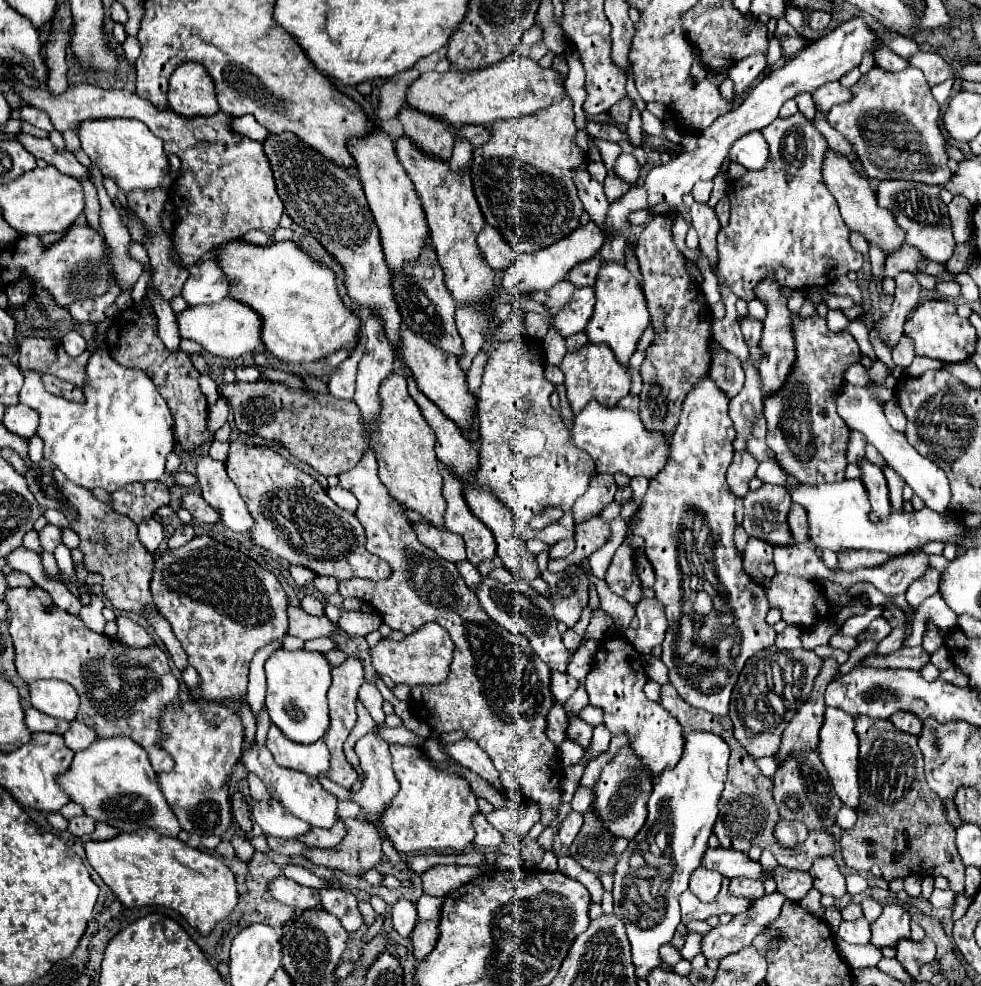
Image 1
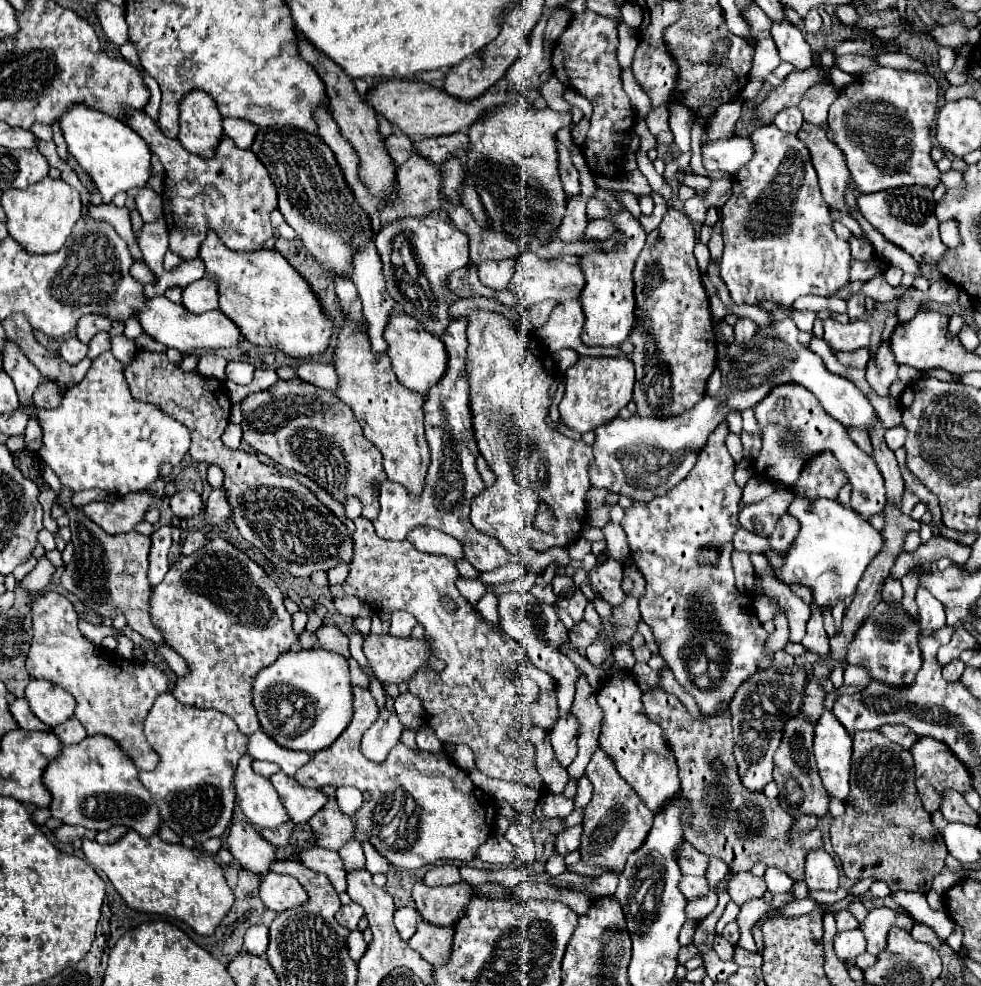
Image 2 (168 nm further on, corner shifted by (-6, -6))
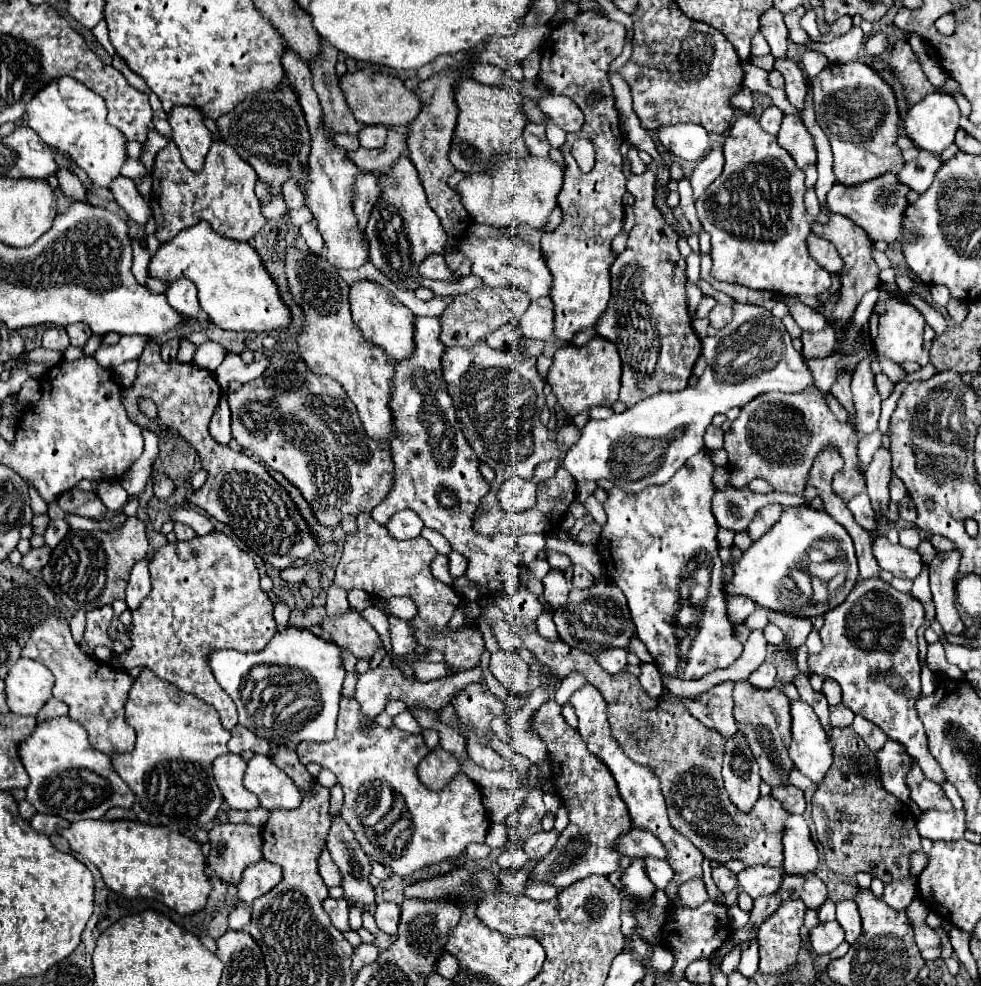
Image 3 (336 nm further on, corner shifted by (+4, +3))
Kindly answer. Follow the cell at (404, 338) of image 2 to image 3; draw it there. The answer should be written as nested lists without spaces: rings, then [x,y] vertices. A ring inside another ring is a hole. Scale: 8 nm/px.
[[[358,281],[350,287],[350,305],[352,305],[352,317],[354,317],[356,325],[360,325],[366,341],[384,349],[396,363],[400,363],[412,355],[412,349],[416,349],[414,315],[408,307],[404,307],[400,301],[396,301],[388,289],[384,289],[382,285],[374,283],[374,281]]]

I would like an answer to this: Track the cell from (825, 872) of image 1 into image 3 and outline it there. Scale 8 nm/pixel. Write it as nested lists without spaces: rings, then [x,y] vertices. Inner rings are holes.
[[[790,815],[784,825],[784,873],[814,873],[820,857],[802,815]]]

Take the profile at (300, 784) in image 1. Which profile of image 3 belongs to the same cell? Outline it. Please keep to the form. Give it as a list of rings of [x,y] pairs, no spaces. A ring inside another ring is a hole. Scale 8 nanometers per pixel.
[[[256,755],[246,769],[244,785],[258,795],[264,809],[296,809],[302,793],[296,783],[274,765],[270,757]]]

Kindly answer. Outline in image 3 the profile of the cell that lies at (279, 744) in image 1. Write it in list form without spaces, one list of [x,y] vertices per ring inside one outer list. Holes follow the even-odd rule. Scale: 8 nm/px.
[[[236,725],[232,729],[232,739],[228,741],[228,747],[232,753],[242,753],[242,751],[254,751],[254,753],[264,753],[266,757],[272,755],[272,751],[276,747],[270,745],[270,741],[264,741],[260,737],[256,737],[252,731],[248,731],[242,725]]]

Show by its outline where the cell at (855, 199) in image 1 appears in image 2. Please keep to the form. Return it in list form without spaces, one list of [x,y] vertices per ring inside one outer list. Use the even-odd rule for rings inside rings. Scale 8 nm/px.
[[[804,122],[802,134],[798,134],[798,138],[810,150],[812,166],[818,174],[820,192],[830,206],[836,206],[840,212],[848,212],[844,206],[844,200],[842,200],[844,188],[850,182],[850,172],[846,170],[844,154],[842,154],[842,150],[838,150],[836,144],[832,144],[826,138],[823,128],[816,126],[810,128],[812,128],[812,124]]]

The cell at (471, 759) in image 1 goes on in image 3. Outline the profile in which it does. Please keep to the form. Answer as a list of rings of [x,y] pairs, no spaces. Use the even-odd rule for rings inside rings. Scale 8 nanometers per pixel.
[[[496,825],[496,829],[488,831],[488,835],[486,835],[486,845],[490,845],[492,849],[504,847],[504,845],[508,843],[508,839],[510,839],[508,827],[506,827],[506,825]]]

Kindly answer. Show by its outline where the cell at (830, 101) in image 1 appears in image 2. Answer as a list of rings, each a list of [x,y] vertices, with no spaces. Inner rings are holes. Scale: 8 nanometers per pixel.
[[[814,84],[798,102],[798,108],[804,114],[804,120],[816,126],[822,126],[828,116],[830,102],[838,96],[838,90],[832,84]]]

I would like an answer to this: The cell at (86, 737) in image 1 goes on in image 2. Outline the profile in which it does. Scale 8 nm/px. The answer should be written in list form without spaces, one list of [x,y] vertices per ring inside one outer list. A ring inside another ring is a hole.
[[[72,716],[68,722],[58,724],[58,726],[54,728],[54,734],[58,734],[58,738],[60,738],[60,742],[62,742],[64,746],[78,744],[78,742],[82,742],[82,738],[88,736],[86,730],[84,730],[84,726],[82,726],[74,716]]]

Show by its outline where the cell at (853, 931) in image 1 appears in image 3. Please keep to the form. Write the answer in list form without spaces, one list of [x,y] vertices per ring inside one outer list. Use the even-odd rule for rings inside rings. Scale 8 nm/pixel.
[[[836,921],[832,923],[820,923],[816,929],[810,931],[812,947],[818,955],[832,953],[840,943],[844,943],[844,931]]]

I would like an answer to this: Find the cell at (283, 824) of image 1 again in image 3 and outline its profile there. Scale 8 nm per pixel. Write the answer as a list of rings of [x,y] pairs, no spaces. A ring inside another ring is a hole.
[[[226,753],[218,757],[214,763],[214,779],[228,801],[230,809],[238,811],[252,811],[260,807],[260,801],[256,801],[254,793],[248,793],[244,789],[244,773],[246,773],[246,761],[236,753]]]

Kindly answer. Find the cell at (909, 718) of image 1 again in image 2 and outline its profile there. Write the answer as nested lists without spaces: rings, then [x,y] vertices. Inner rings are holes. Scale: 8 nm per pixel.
[[[884,724],[884,726],[880,726],[878,730],[880,730],[890,742],[902,746],[904,750],[908,750],[908,748],[918,740],[918,736],[916,736],[910,728],[902,726],[902,724]]]

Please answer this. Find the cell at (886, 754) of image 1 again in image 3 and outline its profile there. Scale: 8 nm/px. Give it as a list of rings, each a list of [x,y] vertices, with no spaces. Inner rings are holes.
[[[844,727],[832,729],[830,743],[834,749],[834,763],[830,771],[826,773],[826,779],[822,785],[818,785],[814,797],[812,797],[812,819],[816,823],[816,837],[824,845],[824,861],[828,869],[832,869],[838,875],[852,877],[860,871],[870,873],[872,877],[882,879],[886,885],[888,881],[896,881],[900,877],[910,877],[910,855],[914,851],[922,851],[920,837],[916,829],[916,818],[905,809],[905,817],[902,815],[903,803],[888,793],[884,787],[880,787],[880,769],[876,769],[876,753],[872,753],[862,737],[852,729]]]

